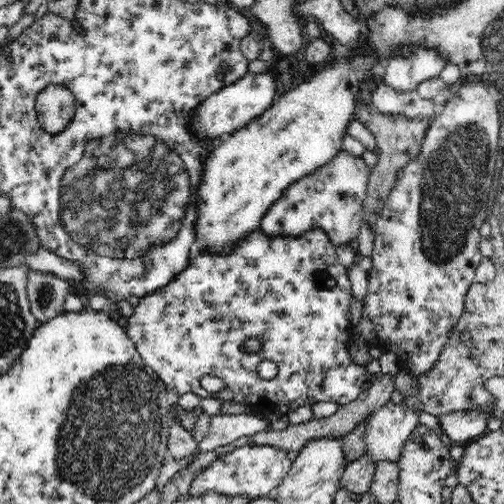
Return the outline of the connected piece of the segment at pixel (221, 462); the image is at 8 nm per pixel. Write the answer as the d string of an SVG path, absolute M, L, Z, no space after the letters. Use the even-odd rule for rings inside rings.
M249 444L236 447L230 453L219 455L214 462L202 469L193 480L189 495L201 496L214 491L228 496L264 498L272 488L276 488L286 478L296 455L294 451L285 451L268 445Z

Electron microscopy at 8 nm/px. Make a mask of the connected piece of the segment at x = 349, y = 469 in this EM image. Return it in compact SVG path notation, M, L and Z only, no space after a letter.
M368 454L361 456L347 464L338 488L342 487L348 493L361 495L369 490L375 470L376 462L372 461L372 457Z

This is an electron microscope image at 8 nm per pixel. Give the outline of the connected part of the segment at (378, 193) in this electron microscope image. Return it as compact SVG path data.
M361 98L357 100L355 120L360 121L370 129L370 132L375 136L375 141L380 150L378 162L371 168L371 173L369 174L367 194L362 208L364 221L374 231L374 226L376 226L376 222L378 222L384 208L385 200L398 180L396 172L416 158L416 155L420 152L421 144L425 139L430 122L427 118L416 120L404 115L381 114L380 111L376 110L374 105L368 105Z

